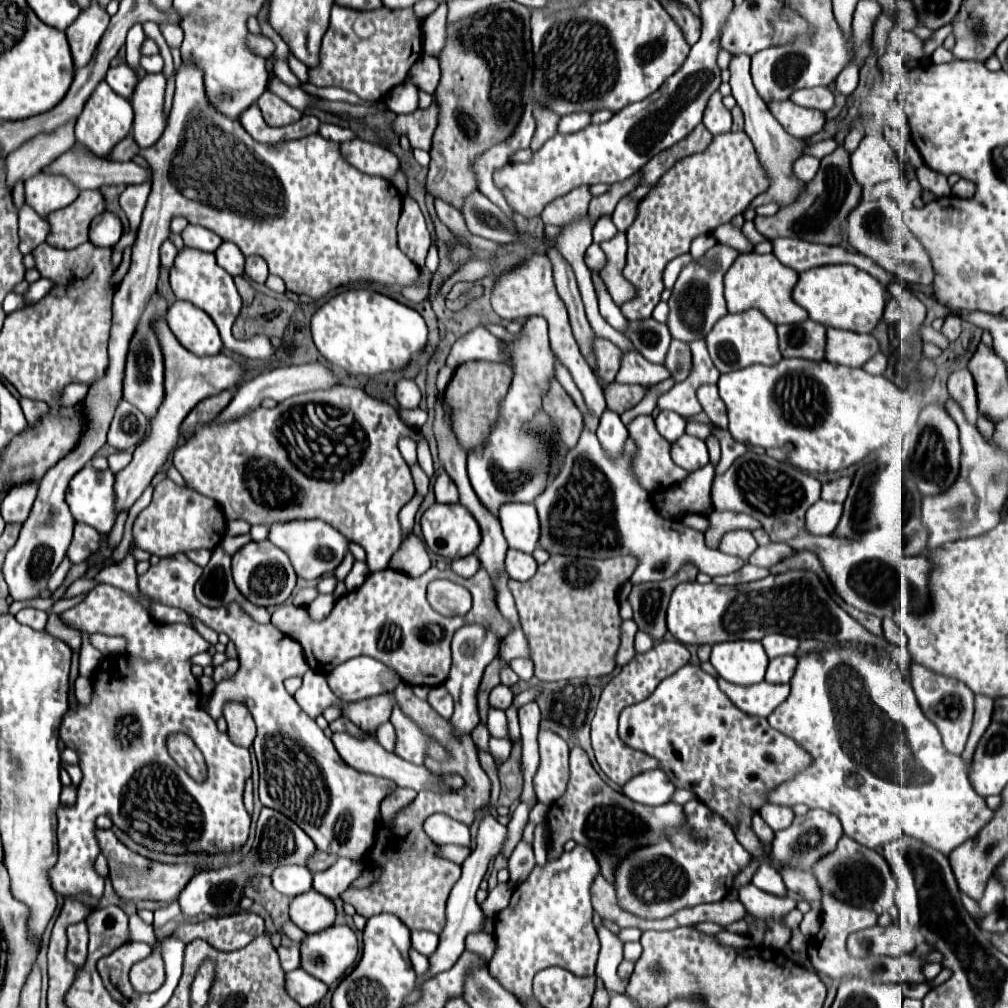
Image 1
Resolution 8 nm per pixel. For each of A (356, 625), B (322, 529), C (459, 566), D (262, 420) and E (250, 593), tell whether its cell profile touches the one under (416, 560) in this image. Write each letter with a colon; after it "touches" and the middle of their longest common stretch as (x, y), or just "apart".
A: touches (408, 574)
B: apart
C: apart
D: touches (395, 551)
E: apart

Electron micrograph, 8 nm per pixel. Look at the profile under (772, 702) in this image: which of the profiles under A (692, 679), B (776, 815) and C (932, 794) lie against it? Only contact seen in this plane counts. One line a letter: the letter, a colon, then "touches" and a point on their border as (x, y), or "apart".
A: touches (735, 705)
B: apart
C: touches (781, 702)

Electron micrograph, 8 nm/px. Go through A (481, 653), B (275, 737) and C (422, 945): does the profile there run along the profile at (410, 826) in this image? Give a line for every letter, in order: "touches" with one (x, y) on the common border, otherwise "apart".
A: touches (454, 732)
B: touches (374, 841)
C: touches (425, 930)

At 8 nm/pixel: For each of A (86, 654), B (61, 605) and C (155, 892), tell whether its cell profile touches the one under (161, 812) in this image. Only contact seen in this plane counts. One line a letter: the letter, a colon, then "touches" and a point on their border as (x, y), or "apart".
A: touches (97, 667)
B: touches (73, 605)
C: touches (96, 839)

